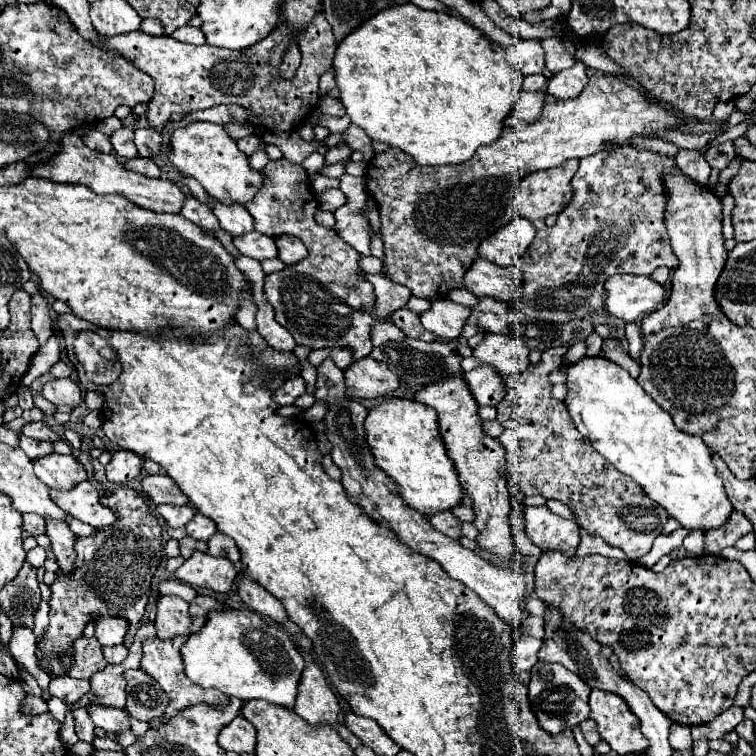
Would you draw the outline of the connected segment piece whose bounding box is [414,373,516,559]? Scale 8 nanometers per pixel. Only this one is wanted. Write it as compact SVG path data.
M452 375L440 381L434 381L432 385L426 385L424 389L420 389L414 395L416 401L430 405L438 411L438 423L440 423L440 433L444 437L446 449L450 459L454 461L456 469L458 469L458 477L460 477L460 485L466 489L466 495L472 499L474 505L474 513L476 513L476 529L480 531L478 535L478 545L486 551L490 551L492 555L496 555L498 559L510 559L512 553L516 551L514 547L514 539L510 533L510 493L508 493L508 461L506 461L506 449L490 435L486 435L482 431L482 419L478 417L478 405L476 399L472 397L472 393L468 393L468 383L464 381L464 375Z

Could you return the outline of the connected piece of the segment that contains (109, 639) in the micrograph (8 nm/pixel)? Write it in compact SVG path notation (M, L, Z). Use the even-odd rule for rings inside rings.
M102 617L96 621L96 639L100 645L120 645L128 631L128 621L120 617Z

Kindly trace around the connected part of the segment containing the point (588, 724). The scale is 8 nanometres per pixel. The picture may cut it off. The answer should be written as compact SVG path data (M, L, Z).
M586 719L580 723L580 729L582 729L582 737L590 743L590 745L598 745L600 743L600 735L596 731L596 723L592 719Z

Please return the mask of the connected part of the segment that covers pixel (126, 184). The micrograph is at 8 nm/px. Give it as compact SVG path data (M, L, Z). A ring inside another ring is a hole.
M76 133L66 135L64 143L62 143L62 151L50 163L32 169L32 175L46 177L46 179L52 179L58 183L80 183L80 185L90 187L98 195L116 193L116 195L126 197L134 205L156 211L156 213L180 213L180 209L186 201L186 193L172 181L148 179L148 177L142 177L140 173L132 173L132 171L124 169L124 165L114 155L110 155L110 153L106 155L106 153L88 149Z

